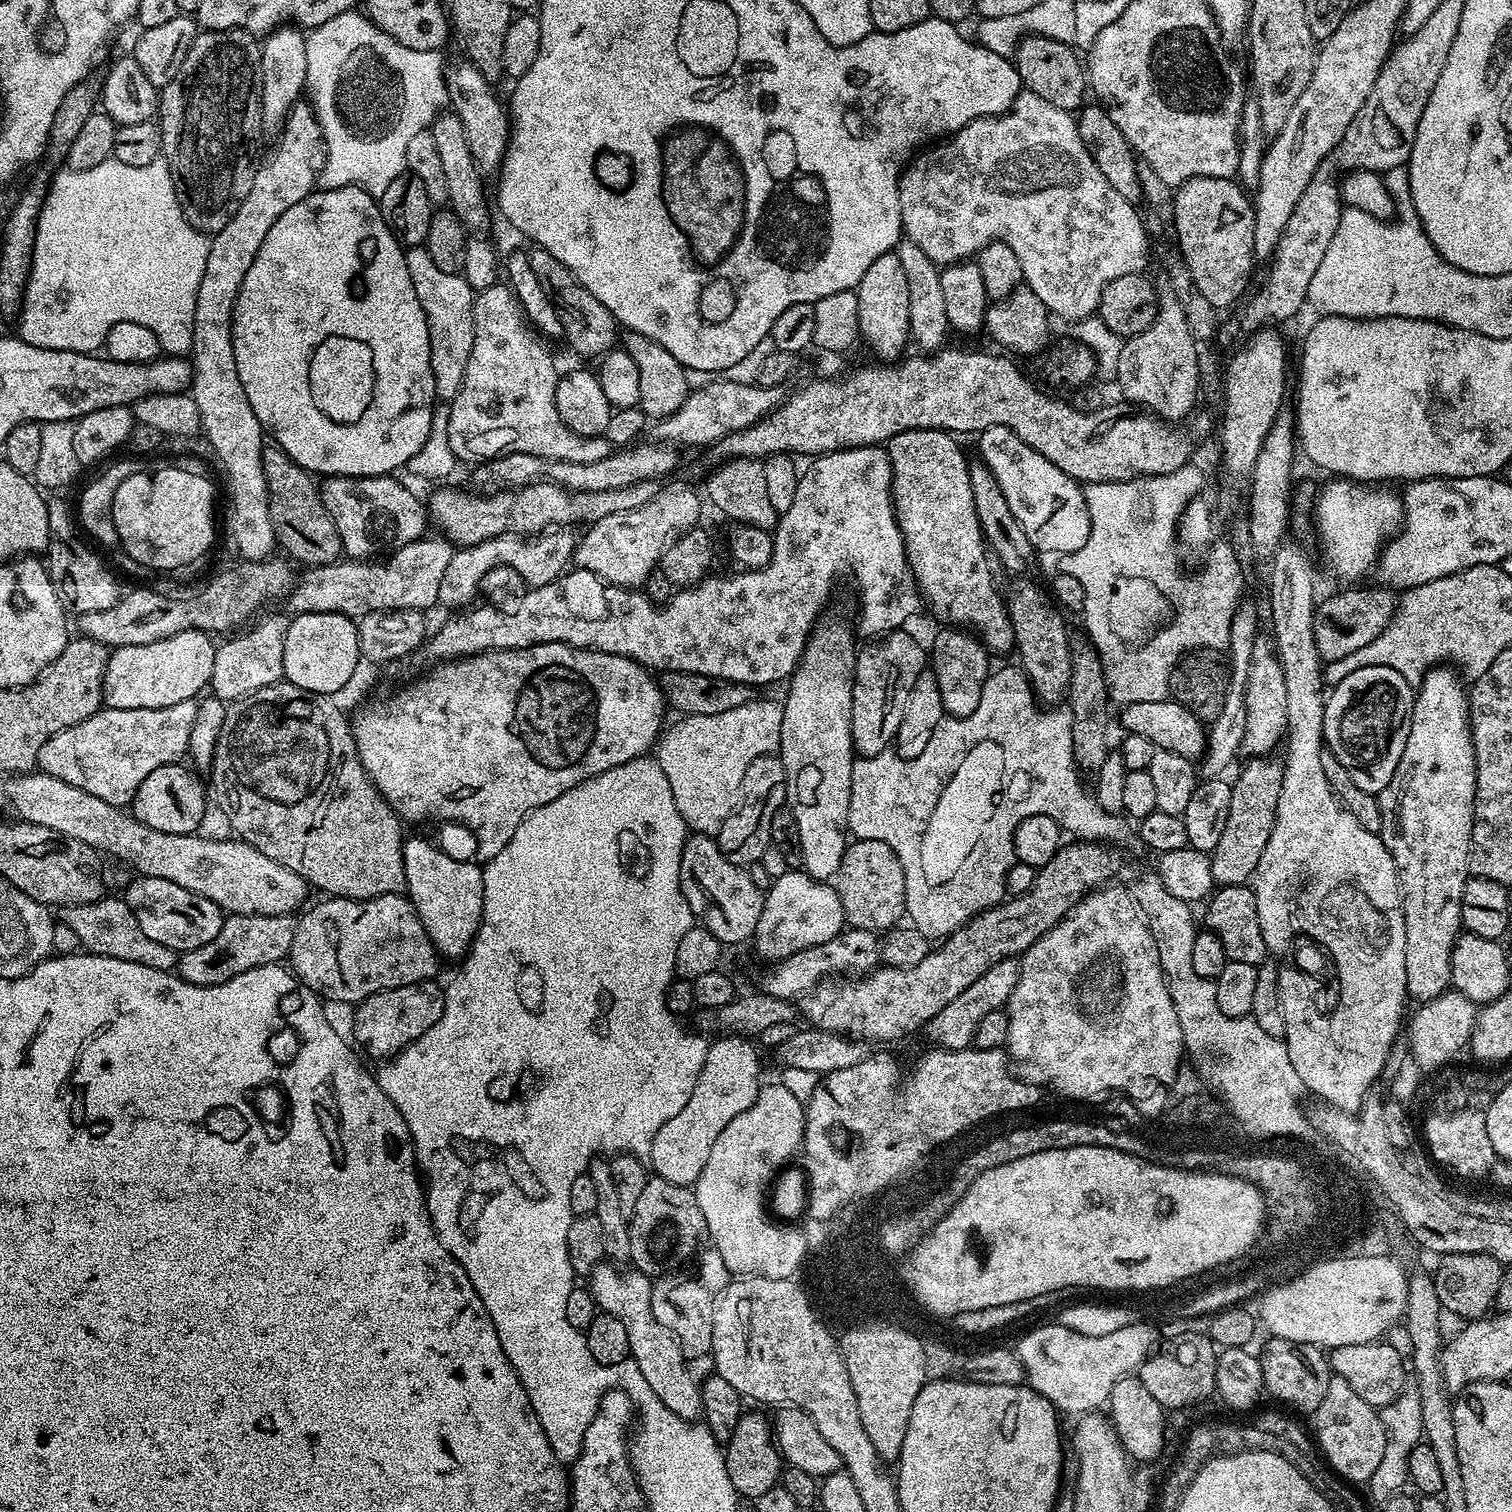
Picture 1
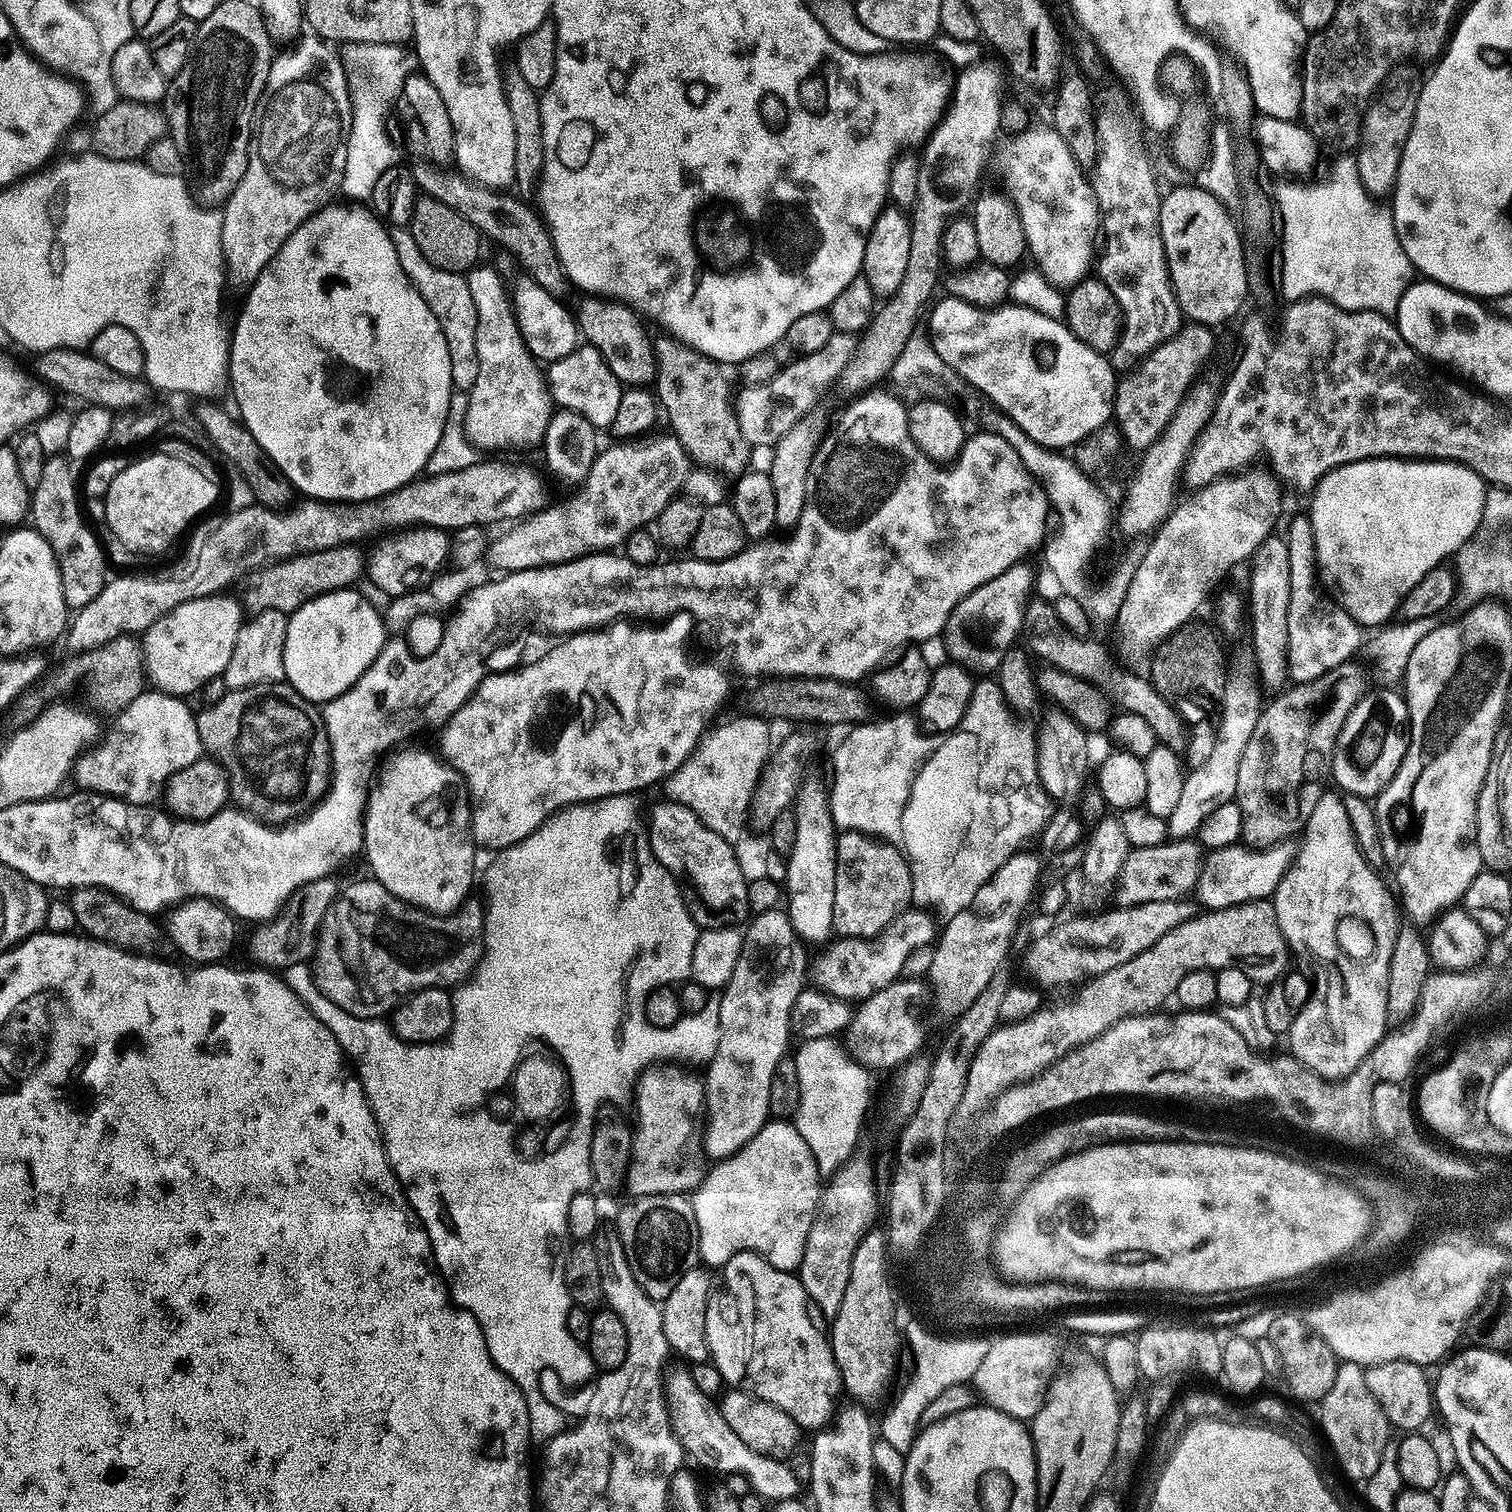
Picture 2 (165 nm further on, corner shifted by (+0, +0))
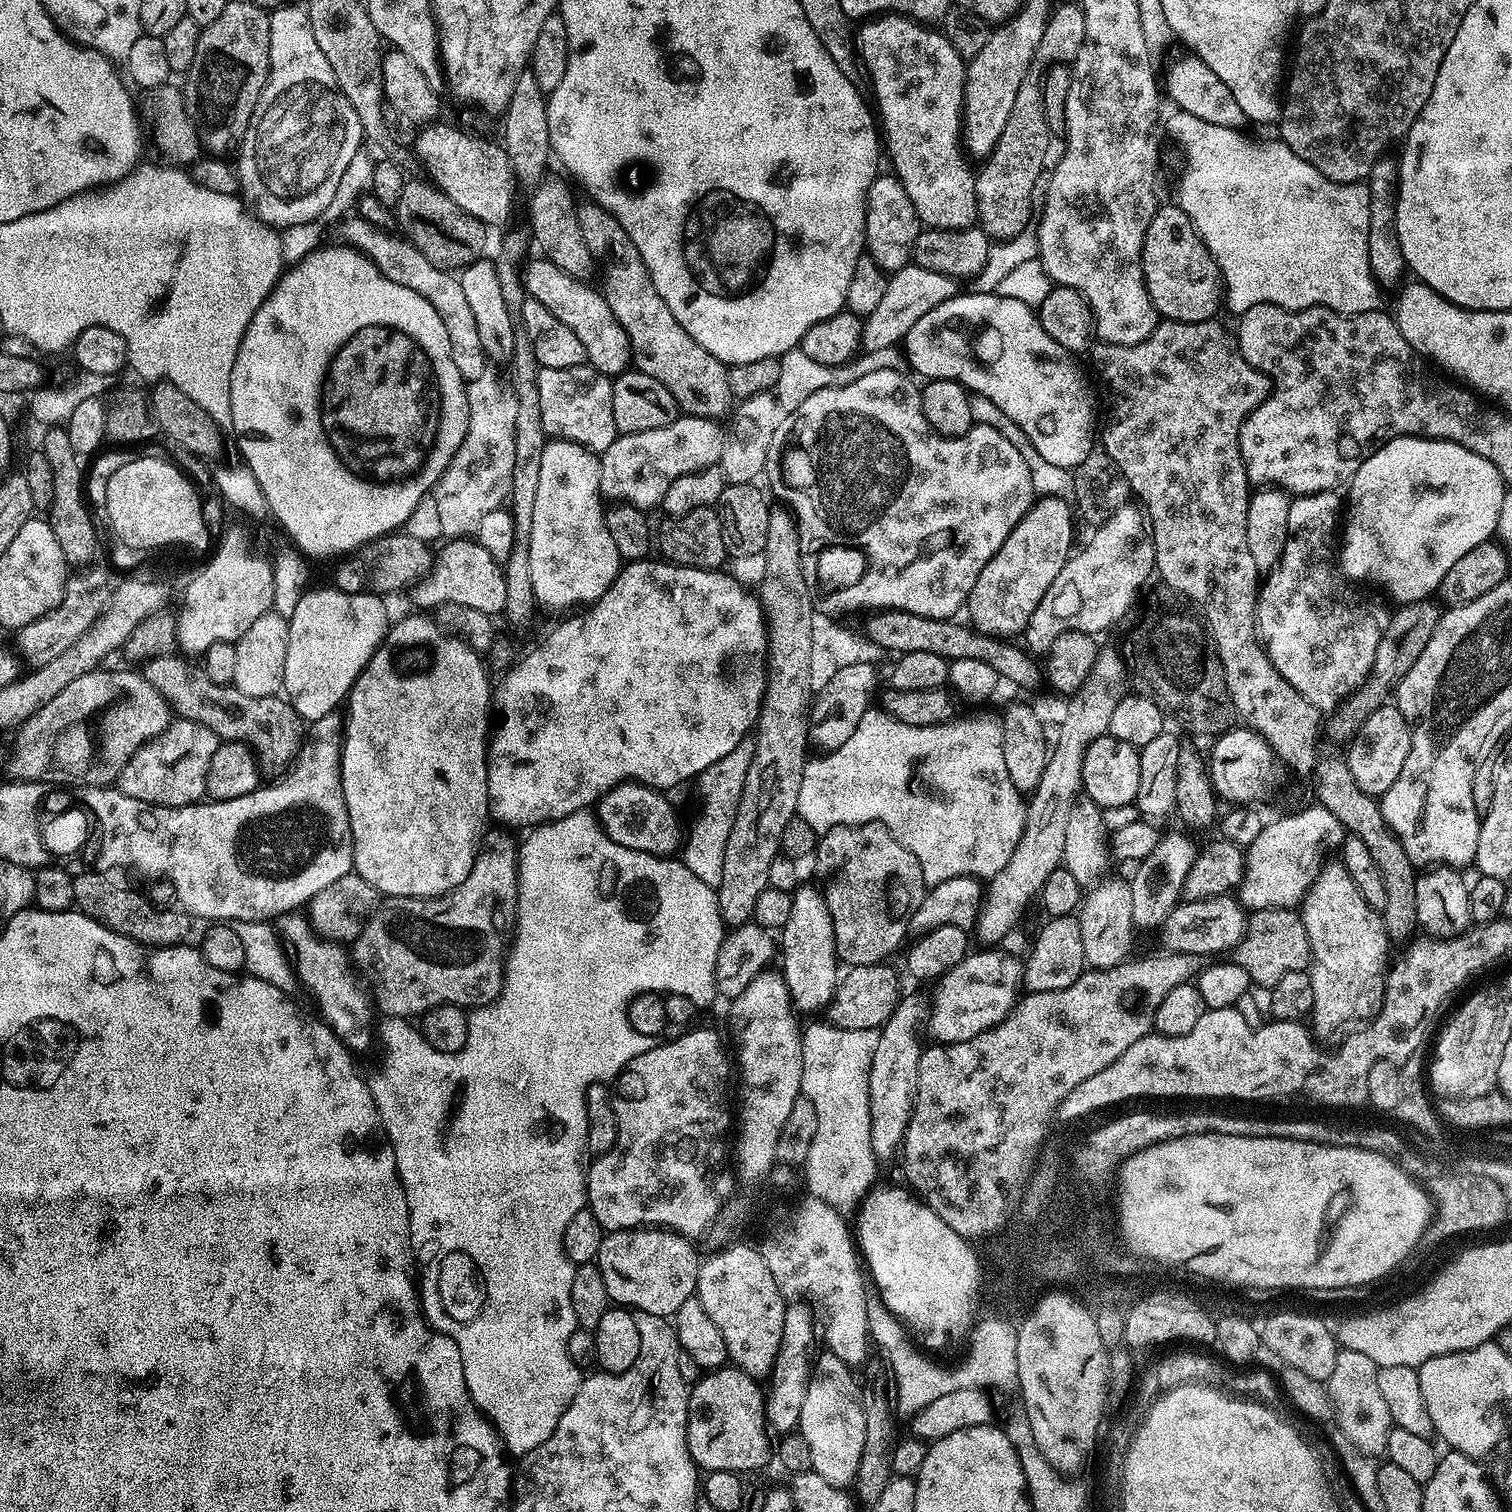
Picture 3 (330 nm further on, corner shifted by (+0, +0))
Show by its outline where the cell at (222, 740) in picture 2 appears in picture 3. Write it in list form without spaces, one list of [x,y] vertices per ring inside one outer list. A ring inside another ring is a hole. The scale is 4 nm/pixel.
[[[180,654],[155,656],[153,660],[147,661],[143,665],[142,674],[146,678],[146,682],[150,682],[150,686],[154,686],[154,690],[158,690],[158,694],[162,694],[169,709],[179,719],[206,726],[215,736],[220,737],[221,741],[238,740],[241,744],[247,744],[252,749],[253,756],[256,757],[257,769],[265,777],[283,777],[295,765],[300,750],[306,743],[305,721],[301,720],[300,715],[293,710],[287,699],[281,698],[279,695],[251,696],[250,694],[242,694],[235,686],[215,684],[207,677],[199,663],[191,664],[188,660],[191,659]]]

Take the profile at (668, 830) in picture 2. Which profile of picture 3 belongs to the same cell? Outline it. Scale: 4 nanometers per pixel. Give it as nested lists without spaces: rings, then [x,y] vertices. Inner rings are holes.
[[[629,782],[611,788],[598,802],[598,819],[604,832],[620,846],[630,850],[650,852],[653,856],[668,858],[677,851],[682,828],[676,825],[676,812],[663,791],[648,788],[645,784]]]

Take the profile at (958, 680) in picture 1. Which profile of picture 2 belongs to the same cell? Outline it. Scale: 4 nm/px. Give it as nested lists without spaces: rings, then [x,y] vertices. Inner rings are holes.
[[[1027,563],[1010,566],[998,578],[990,578],[964,596],[950,614],[942,633],[947,659],[953,664],[961,664],[973,674],[992,674],[997,671],[1002,656],[1012,647],[1022,632],[1024,605],[1030,599],[1032,572]]]

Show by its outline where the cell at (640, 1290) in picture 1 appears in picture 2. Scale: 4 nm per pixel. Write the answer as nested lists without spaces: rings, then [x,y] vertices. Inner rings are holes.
[[[687,1367],[667,1369],[662,1380],[664,1405],[668,1408],[668,1421],[672,1424],[678,1442],[689,1457],[692,1456],[704,1468],[712,1472],[731,1474],[743,1472],[748,1479],[748,1486],[765,1502],[790,1500],[801,1495],[802,1484],[795,1480],[784,1460],[775,1460],[773,1456],[758,1454],[730,1430],[726,1418],[722,1418],[717,1401],[711,1396],[702,1394],[694,1382]]]

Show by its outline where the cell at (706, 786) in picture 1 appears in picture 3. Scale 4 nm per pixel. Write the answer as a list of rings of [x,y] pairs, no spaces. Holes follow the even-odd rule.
[[[745,738],[738,742],[738,746],[734,746],[734,750],[730,750],[730,754],[726,754],[726,758],[718,758],[714,766],[702,770],[694,780],[696,804],[700,809],[696,812],[692,829],[689,832],[687,829],[682,844],[682,859],[690,874],[702,878],[702,882],[714,890],[722,882],[722,858],[726,858],[726,841],[730,839],[730,830],[734,830],[734,814],[742,798],[742,786],[746,786],[746,770],[750,770],[750,762],[754,762],[755,749],[755,739]]]

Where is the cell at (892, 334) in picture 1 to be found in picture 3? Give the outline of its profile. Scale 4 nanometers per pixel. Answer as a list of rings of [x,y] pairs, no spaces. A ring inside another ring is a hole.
[[[877,175],[868,191],[864,207],[864,243],[867,255],[874,258],[883,272],[891,274],[906,267],[912,260],[912,247],[922,231],[922,225],[902,182],[895,175],[887,175]]]

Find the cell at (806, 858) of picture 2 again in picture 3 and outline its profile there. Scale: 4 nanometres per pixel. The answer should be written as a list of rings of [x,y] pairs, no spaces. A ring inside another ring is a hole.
[[[797,887],[792,892],[790,906],[790,922],[782,930],[778,940],[778,948],[784,951],[784,968],[782,975],[788,992],[792,996],[792,1006],[797,1013],[816,1012],[827,1007],[836,992],[838,972],[836,976],[836,943],[834,942],[834,926],[830,918],[828,904],[824,901],[823,891],[817,888]]]

